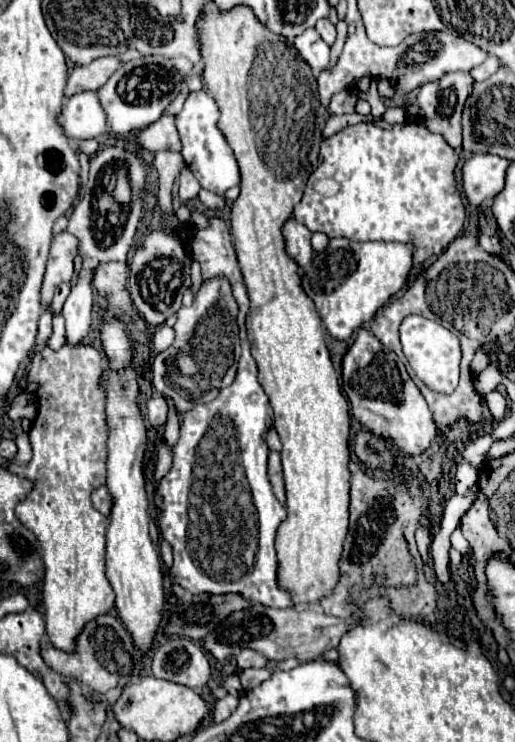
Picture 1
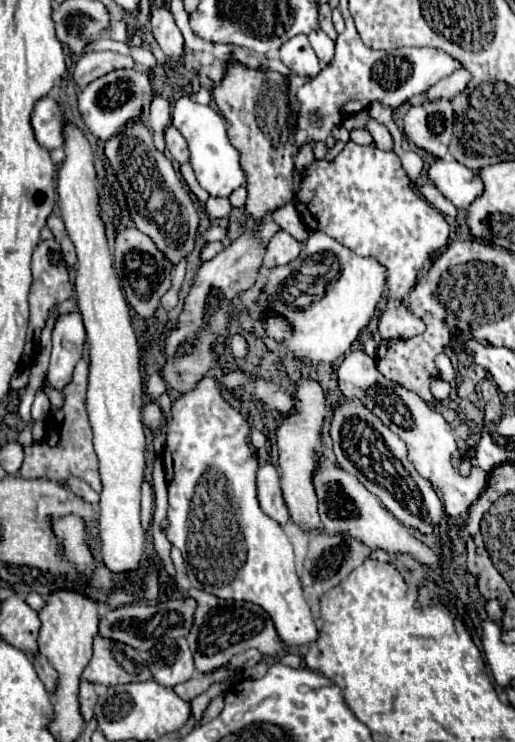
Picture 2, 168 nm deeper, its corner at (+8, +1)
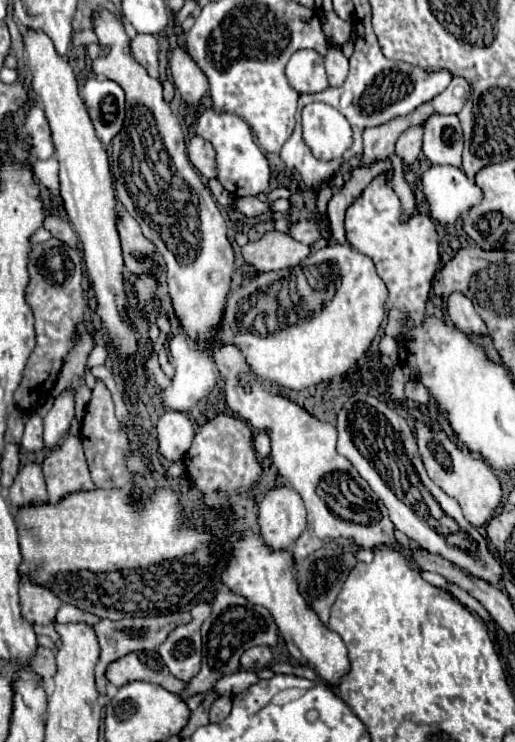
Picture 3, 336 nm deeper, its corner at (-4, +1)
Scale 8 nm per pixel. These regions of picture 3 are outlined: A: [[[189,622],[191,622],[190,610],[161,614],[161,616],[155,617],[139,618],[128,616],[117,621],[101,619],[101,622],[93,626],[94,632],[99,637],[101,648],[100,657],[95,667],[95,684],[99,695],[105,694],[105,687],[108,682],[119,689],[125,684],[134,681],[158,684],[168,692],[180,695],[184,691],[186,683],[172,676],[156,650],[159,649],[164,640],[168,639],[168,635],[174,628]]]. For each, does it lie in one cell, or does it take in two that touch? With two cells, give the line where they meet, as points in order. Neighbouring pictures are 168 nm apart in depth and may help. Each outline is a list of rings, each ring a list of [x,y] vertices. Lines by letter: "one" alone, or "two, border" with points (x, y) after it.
A: two, border (155, 650), (136, 650), (115, 659), (105, 670), (104, 675), (109, 681)

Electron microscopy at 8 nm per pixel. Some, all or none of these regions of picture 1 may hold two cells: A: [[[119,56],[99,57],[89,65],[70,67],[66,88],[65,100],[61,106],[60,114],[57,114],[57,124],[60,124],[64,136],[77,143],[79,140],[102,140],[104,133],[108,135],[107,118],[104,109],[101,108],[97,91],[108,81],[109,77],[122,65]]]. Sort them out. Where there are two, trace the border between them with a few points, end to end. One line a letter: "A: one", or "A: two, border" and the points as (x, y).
A: two, border (96, 91), (84, 90), (65, 98)

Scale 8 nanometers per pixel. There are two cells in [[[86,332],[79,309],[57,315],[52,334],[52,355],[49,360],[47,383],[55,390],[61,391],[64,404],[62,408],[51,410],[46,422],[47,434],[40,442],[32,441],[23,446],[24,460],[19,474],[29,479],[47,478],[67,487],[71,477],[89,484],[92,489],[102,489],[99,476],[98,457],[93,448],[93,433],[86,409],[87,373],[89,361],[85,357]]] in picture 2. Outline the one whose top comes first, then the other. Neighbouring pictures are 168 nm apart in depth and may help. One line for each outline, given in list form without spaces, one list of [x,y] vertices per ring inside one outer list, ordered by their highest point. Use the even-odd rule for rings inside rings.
[[[79,309],[57,315],[52,334],[52,355],[47,383],[61,391],[72,379],[75,364],[85,357],[86,332]]]
[[[88,358],[78,360],[72,373],[72,379],[61,389],[64,404],[62,408],[51,410],[44,422],[46,422],[47,434],[40,442],[32,441],[23,446],[24,460],[19,474],[29,479],[47,478],[67,487],[67,481],[71,477],[78,478],[89,484],[92,489],[102,489],[99,476],[98,457],[93,448],[93,433],[89,423],[86,409],[87,373],[89,373]]]

